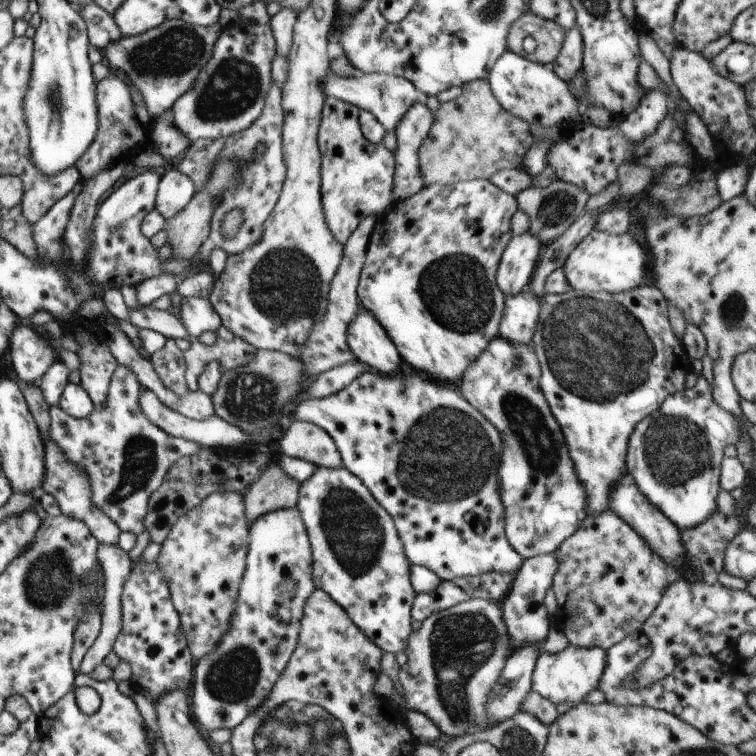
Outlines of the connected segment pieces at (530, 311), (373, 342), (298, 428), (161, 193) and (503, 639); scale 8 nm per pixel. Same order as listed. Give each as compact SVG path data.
M528 287L516 296L505 298L498 337L512 344L530 344L536 332L540 304L541 300L538 300Z
M361 308L356 320L350 322L347 342L356 359L372 372L392 376L402 362L388 333L384 332L376 316L368 310Z
M290 421L277 438L281 455L300 458L318 467L343 467L341 454L332 436L314 423Z
M173 167L163 176L159 176L158 194L155 209L165 219L178 214L196 194L194 182L189 176Z
M469 598L468 602L435 612L422 621L420 629L411 631L405 652L408 661L400 667L398 680L404 688L406 705L399 708L398 712L420 712L432 720L443 734L452 737L461 737L486 726L486 704L511 653L510 638L499 603Z

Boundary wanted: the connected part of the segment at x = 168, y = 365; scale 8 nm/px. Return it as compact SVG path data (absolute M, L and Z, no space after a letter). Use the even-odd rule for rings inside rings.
M168 338L160 350L151 353L150 361L166 388L178 396L190 394L190 388L186 384L184 352L178 348L174 338Z

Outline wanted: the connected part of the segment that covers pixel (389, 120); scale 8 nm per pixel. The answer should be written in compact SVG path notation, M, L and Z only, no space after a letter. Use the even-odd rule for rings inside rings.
M330 72L322 80L322 92L327 98L338 99L371 112L384 126L385 132L395 131L399 120L410 106L424 100L424 96L410 80L386 73L366 73L359 77L346 78Z

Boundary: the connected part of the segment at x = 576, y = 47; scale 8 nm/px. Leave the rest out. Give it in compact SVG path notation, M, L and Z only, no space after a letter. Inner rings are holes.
M578 26L567 31L562 50L553 62L553 71L560 80L569 83L582 68L583 40Z

